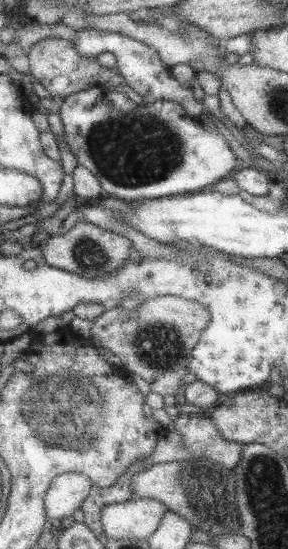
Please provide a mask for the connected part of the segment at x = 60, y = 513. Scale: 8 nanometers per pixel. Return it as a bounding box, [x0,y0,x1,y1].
[44,473,93,521]

